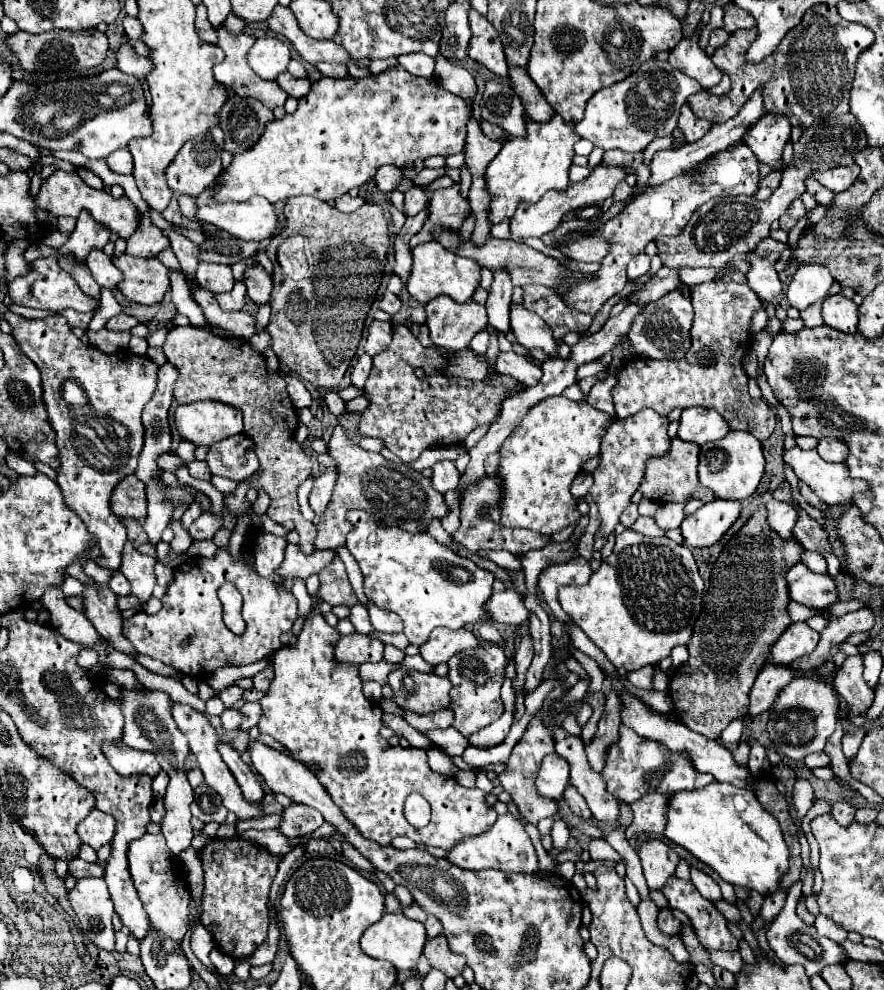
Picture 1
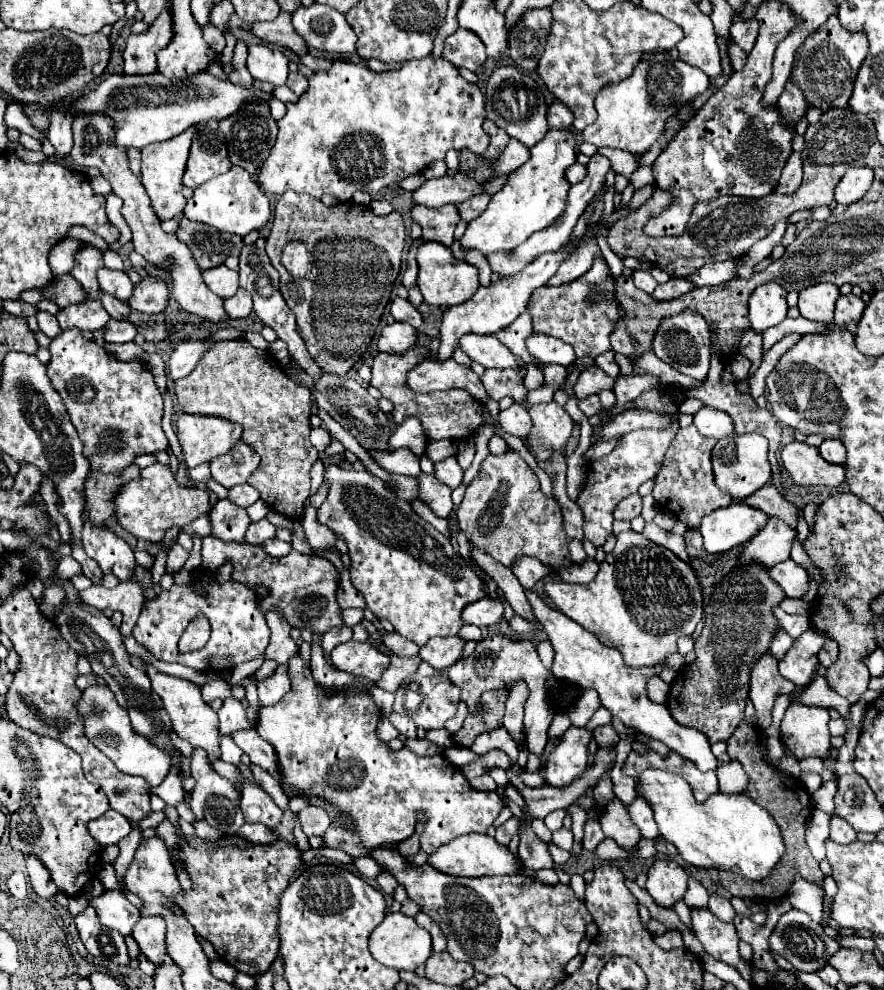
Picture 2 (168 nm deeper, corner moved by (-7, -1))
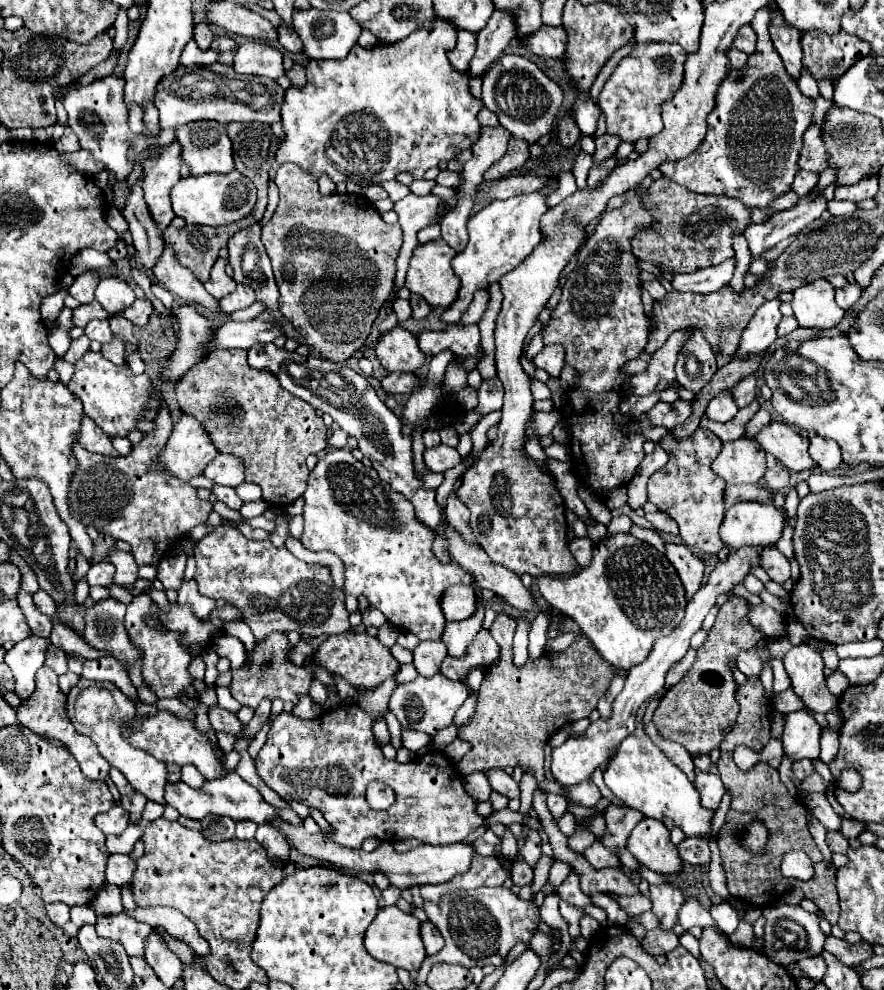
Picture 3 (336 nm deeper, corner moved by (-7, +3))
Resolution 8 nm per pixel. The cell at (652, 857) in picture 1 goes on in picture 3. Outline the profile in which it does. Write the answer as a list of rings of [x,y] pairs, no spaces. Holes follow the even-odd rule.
[[[674,881],[650,885],[650,899],[652,899],[652,911],[660,919],[662,929],[672,929],[676,925],[678,909],[684,903],[684,893]]]

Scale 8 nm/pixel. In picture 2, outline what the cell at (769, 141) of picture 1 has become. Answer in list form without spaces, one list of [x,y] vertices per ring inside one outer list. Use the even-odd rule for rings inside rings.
[[[788,77],[788,85],[784,87],[784,93],[780,95],[778,107],[780,107],[782,117],[790,123],[796,123],[808,109],[804,91],[796,83],[792,83],[792,77]]]

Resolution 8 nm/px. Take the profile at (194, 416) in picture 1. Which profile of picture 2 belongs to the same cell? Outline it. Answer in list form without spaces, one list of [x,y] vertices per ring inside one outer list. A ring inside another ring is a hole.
[[[180,415],[178,417],[178,441],[184,453],[188,469],[200,463],[210,463],[214,457],[224,455],[236,445],[242,435],[242,427],[220,417],[204,415]]]

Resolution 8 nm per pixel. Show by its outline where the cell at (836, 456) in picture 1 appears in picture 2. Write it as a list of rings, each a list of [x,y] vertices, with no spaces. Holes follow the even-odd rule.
[[[824,439],[824,443],[820,445],[820,455],[834,465],[842,465],[846,461],[846,449],[842,441],[836,439]]]

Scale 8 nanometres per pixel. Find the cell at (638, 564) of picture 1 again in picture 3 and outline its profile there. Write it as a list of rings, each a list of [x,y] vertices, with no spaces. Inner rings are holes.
[[[616,533],[598,541],[588,569],[570,577],[542,575],[540,585],[548,605],[574,619],[598,653],[624,671],[640,665],[656,639],[670,635],[682,623],[688,605],[686,589],[668,557],[630,533]]]

